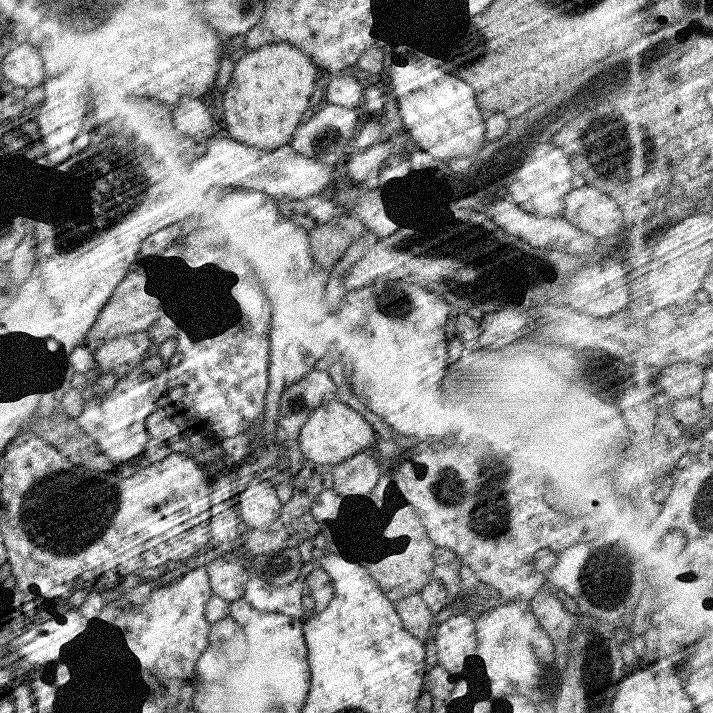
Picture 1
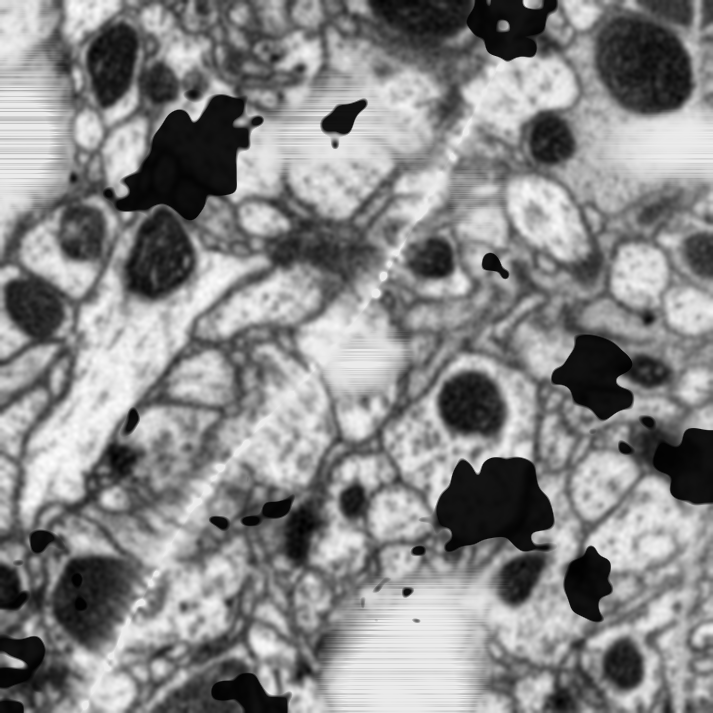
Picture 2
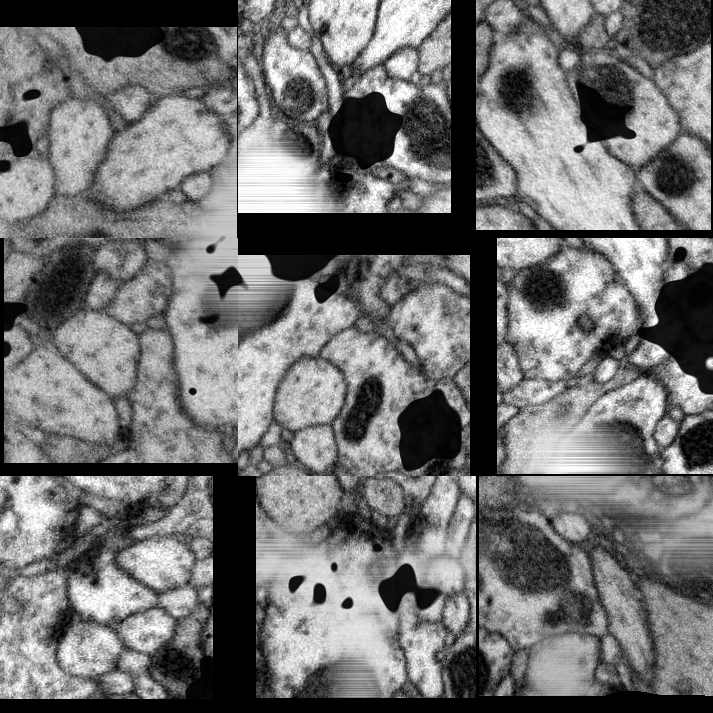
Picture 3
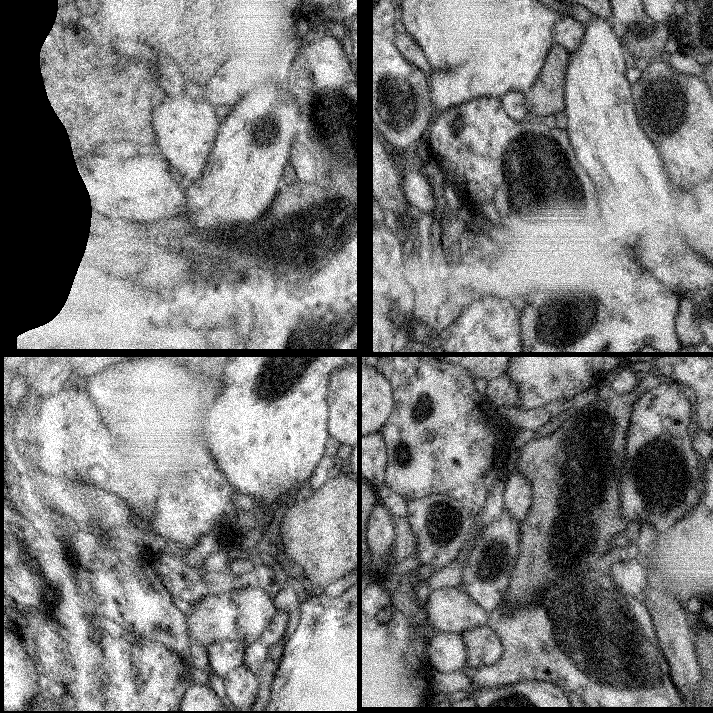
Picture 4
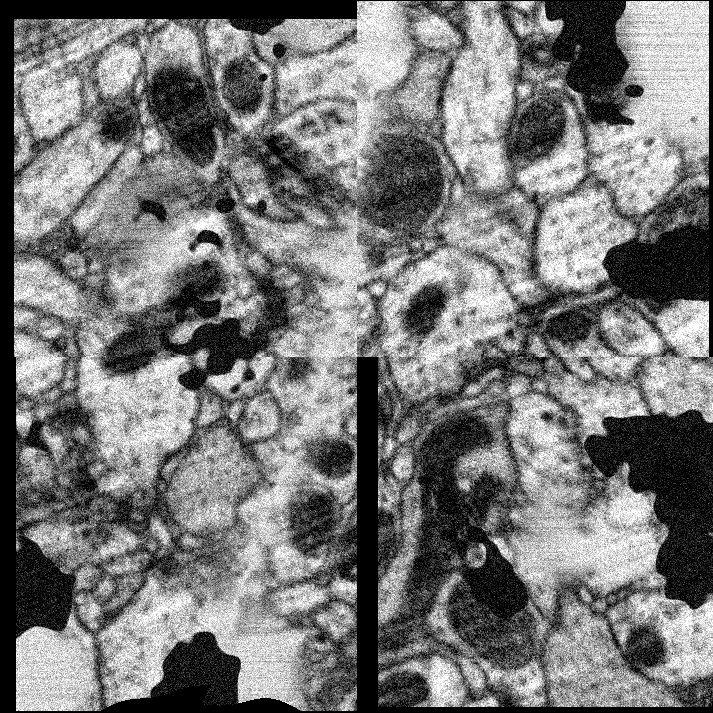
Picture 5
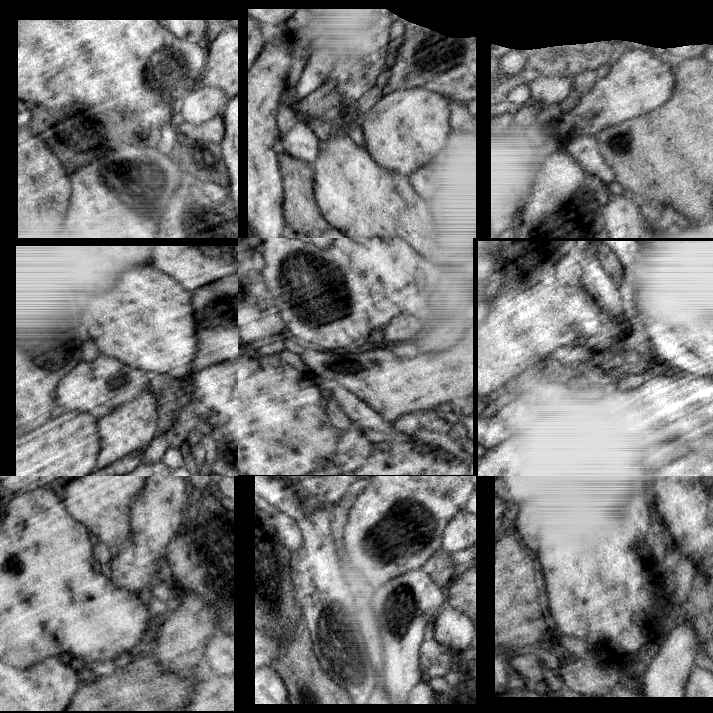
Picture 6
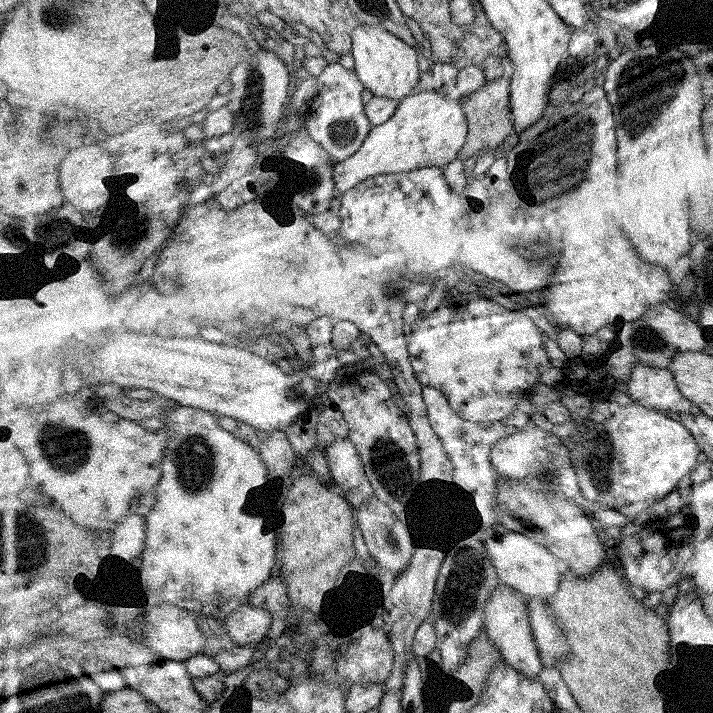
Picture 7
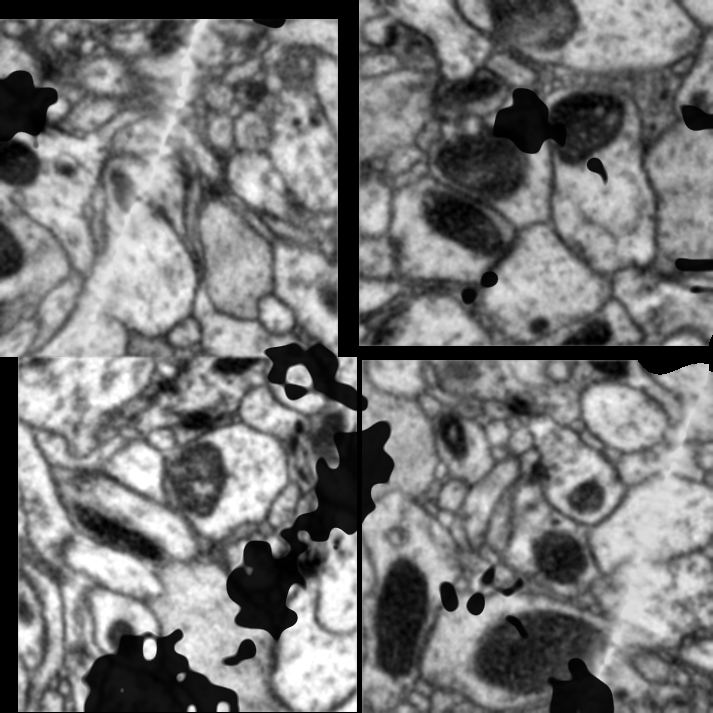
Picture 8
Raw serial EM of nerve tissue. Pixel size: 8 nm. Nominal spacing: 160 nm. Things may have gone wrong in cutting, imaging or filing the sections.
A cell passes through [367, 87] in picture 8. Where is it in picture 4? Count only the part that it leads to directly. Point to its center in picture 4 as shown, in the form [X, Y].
[548, 95]

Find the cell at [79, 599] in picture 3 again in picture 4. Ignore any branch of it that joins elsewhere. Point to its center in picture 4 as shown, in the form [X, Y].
[223, 658]

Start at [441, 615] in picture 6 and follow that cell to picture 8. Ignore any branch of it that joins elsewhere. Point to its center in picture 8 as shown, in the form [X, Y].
[276, 317]

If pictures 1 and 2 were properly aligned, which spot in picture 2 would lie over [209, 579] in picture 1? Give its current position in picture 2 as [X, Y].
[258, 655]

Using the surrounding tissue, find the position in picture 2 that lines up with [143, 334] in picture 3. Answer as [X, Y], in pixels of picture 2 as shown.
[567, 472]

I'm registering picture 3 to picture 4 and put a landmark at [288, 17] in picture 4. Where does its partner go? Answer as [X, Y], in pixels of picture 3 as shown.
[212, 67]

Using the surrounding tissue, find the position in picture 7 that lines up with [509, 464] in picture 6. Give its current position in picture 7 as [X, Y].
[287, 383]

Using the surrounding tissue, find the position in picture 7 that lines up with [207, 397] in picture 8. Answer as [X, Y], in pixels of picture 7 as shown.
[594, 381]

